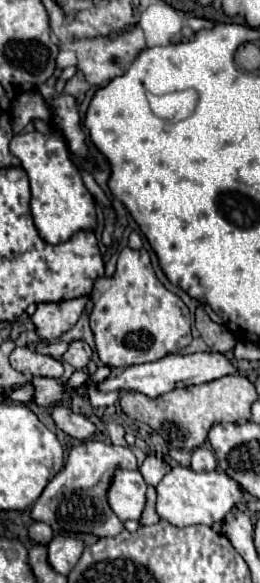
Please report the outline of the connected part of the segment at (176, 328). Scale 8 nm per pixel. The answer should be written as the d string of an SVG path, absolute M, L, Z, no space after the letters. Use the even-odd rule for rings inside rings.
M125 247L117 259L115 275L97 277L93 283L91 331L95 335L99 359L113 369L159 361L191 343L191 313L187 305L175 293L167 291L153 273L145 249L135 251ZM151 291L155 291L155 297L151 297Z

